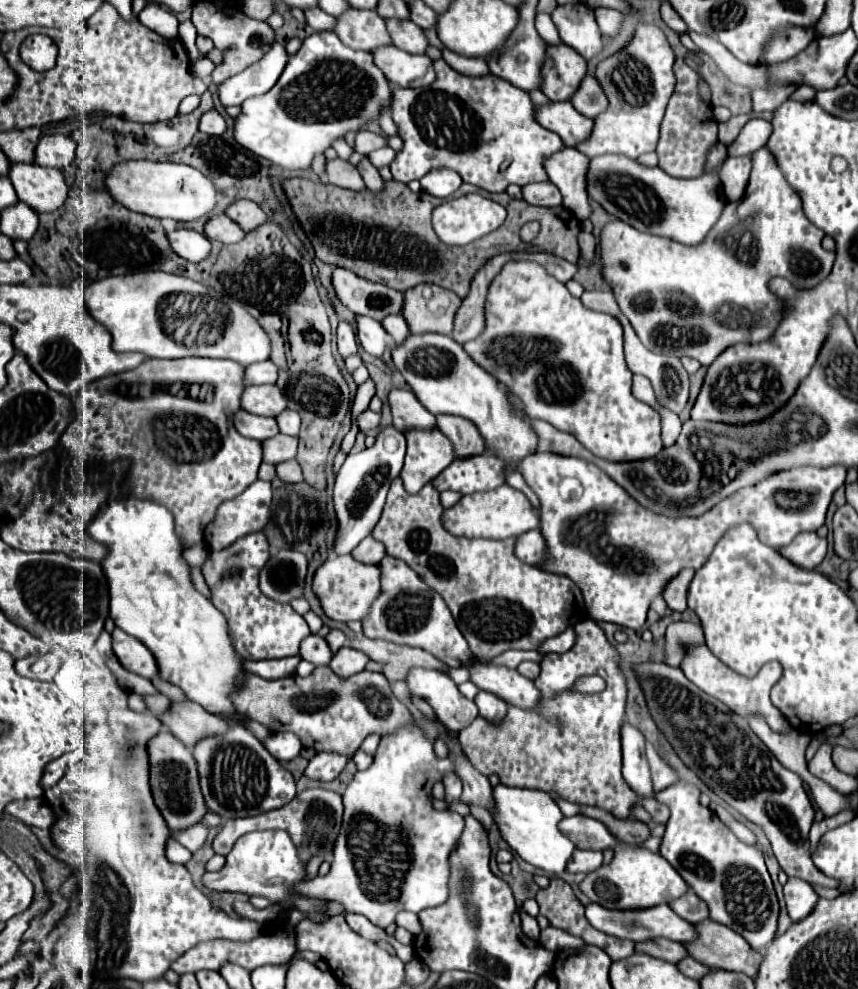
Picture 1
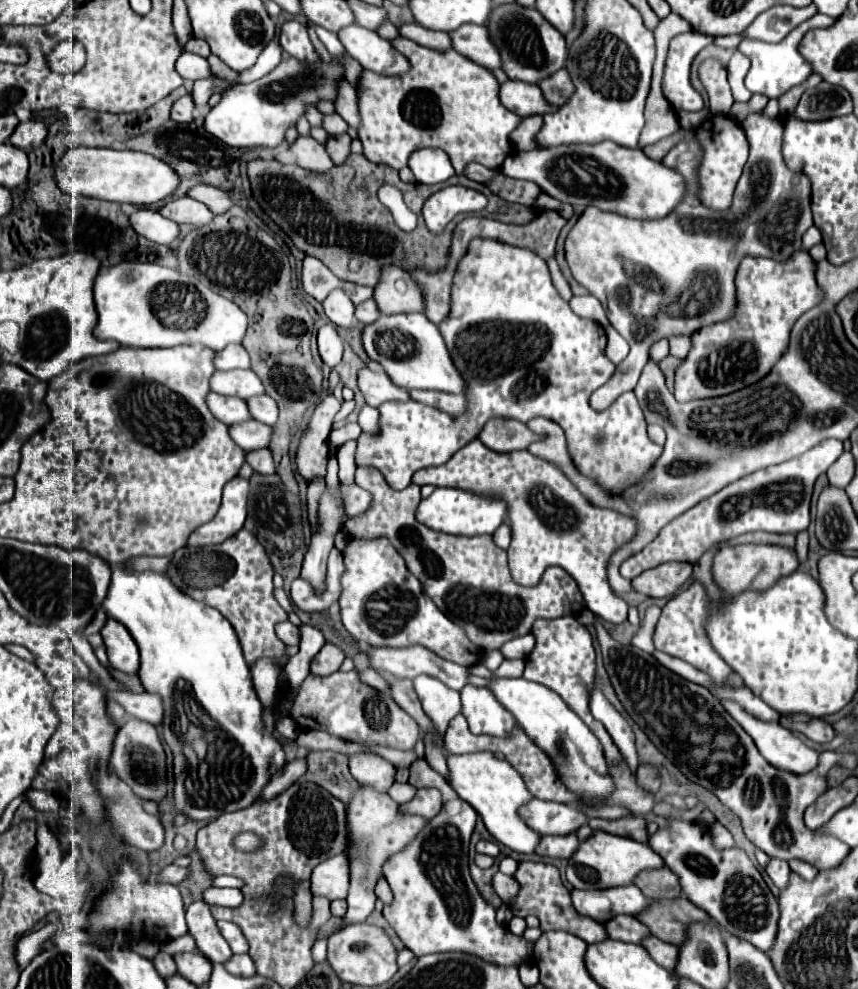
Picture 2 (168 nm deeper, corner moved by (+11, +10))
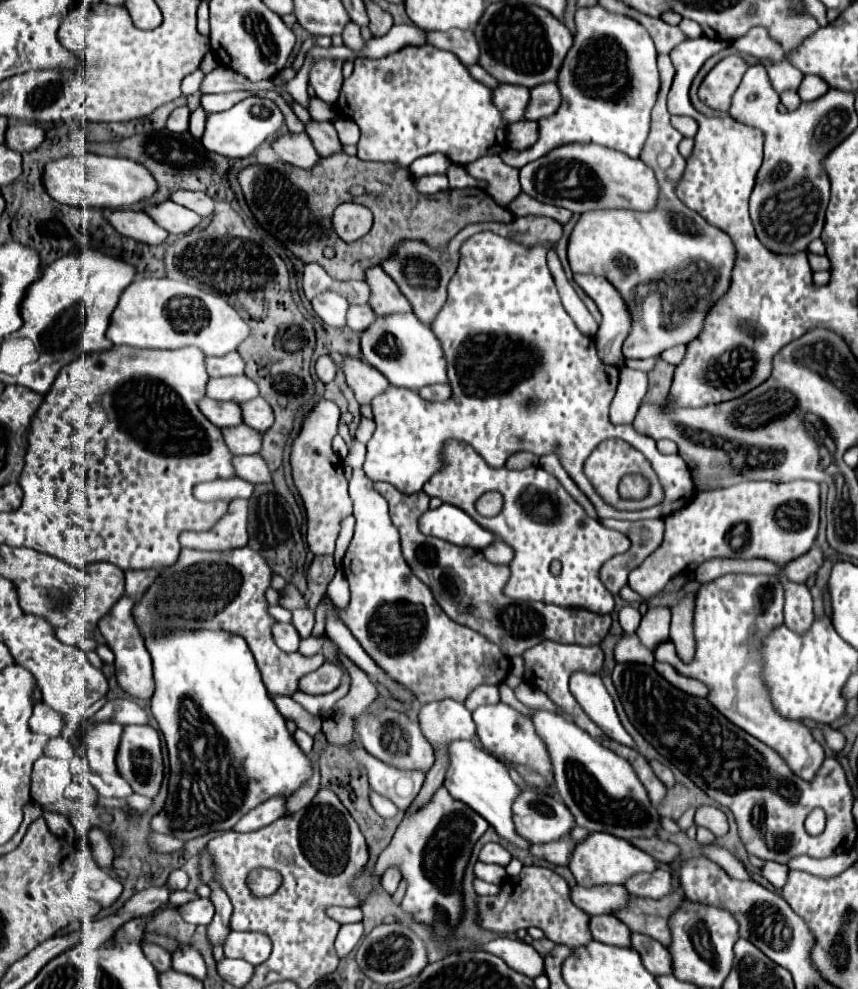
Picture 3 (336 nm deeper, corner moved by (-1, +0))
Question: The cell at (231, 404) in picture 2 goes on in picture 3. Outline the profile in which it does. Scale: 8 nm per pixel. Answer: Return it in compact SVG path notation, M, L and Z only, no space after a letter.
M203 398L199 402L199 408L219 428L229 428L229 426L243 424L243 412L241 412L239 404L217 402L217 400L211 400L211 398Z

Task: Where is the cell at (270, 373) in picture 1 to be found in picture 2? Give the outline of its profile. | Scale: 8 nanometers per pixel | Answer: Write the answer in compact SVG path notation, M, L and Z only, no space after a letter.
M229 344L225 350L215 352L213 356L215 370L235 370L235 368L249 368L249 354L241 344Z

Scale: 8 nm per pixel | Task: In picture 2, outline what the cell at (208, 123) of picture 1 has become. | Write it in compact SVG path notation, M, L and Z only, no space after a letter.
M189 94L179 98L171 108L171 120L175 120L175 122L191 122L193 120L193 108L195 106L191 106L191 96Z

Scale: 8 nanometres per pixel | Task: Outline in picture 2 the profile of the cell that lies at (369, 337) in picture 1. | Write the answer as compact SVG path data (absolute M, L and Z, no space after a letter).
M341 288L333 290L321 304L323 304L323 310L325 310L327 318L333 324L345 326L345 328L351 328L351 326L357 324L355 322L355 306Z

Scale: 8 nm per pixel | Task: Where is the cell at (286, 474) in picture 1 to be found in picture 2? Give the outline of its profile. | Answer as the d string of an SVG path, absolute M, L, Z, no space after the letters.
M267 448L255 450L255 452L247 452L245 462L253 468L253 472L259 472L259 474L273 474L275 472L273 458L271 458L271 452Z

